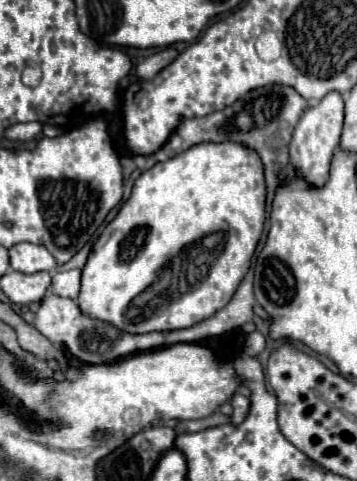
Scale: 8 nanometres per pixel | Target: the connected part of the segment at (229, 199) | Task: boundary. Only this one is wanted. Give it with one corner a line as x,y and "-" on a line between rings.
227,141
223,145
193,145
185,153
175,155
165,163
153,165
151,169
141,173
141,177
135,181
131,197
123,203
117,217
103,229
103,233
99,235
99,239
95,241
95,245
89,253
89,259
83,267
83,275
81,275
81,291
79,291
79,299
77,299
79,309
81,309
81,313
85,313
91,319
109,323
111,327
117,327
121,331
135,333
135,335
153,333
153,331
177,331
177,329
193,327
195,323
215,315
217,309
223,309
229,303
237,285
241,283
243,275
247,273
247,269
251,265
251,257
253,257
257,241
261,237
263,223
265,223
265,177
263,177
263,165
259,161
259,155
251,153
251,149
243,149
241,145
235,145
231,141

